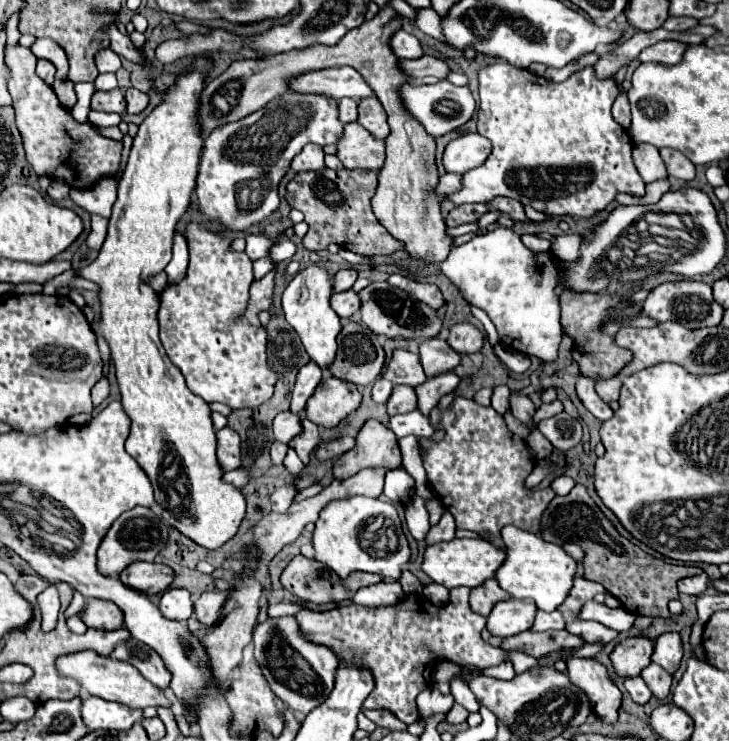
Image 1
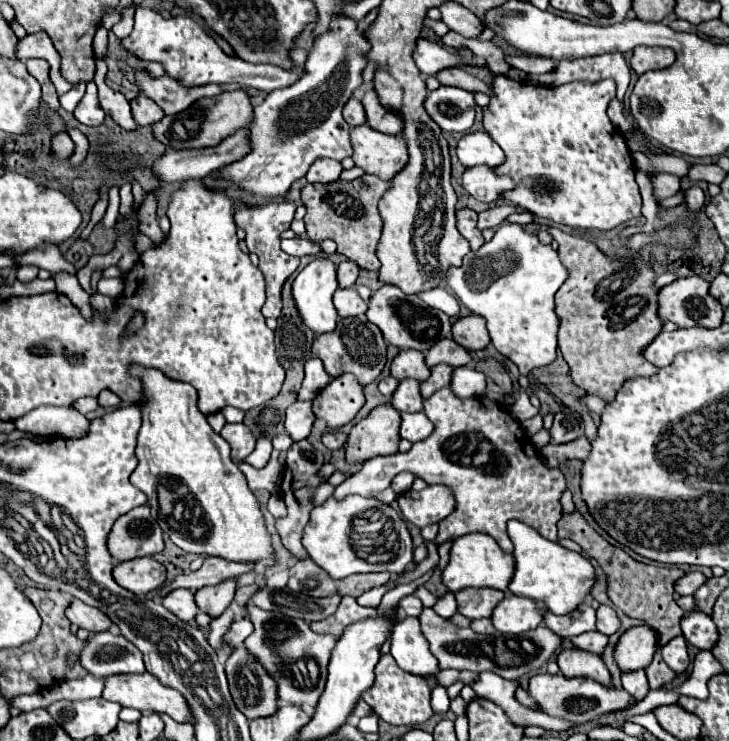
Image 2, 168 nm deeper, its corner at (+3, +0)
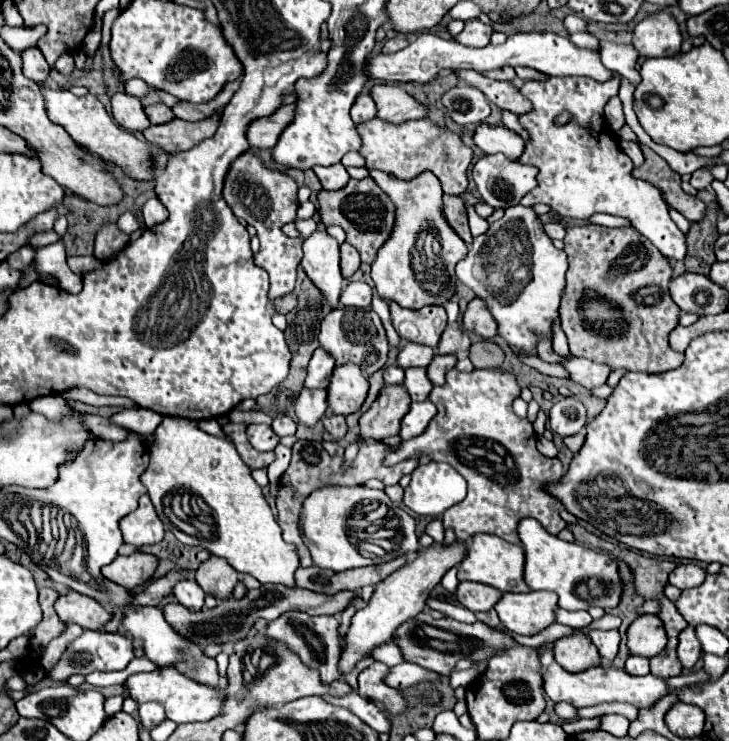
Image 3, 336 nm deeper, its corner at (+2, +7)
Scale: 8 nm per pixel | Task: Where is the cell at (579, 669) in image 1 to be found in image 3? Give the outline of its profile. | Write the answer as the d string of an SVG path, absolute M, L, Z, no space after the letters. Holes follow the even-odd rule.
M573 632L571 636L563 636L553 644L555 662L561 664L567 672L583 672L601 662L597 648L589 642L589 636L583 632Z

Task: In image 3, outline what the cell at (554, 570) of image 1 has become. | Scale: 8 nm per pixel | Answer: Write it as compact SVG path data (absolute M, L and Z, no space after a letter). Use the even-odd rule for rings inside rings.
M533 518L519 522L519 538L525 548L525 582L531 590L555 592L559 596L559 608L565 610L589 610L591 606L611 610L619 606L623 584L619 564L609 554L595 552L585 544L565 542L549 534Z

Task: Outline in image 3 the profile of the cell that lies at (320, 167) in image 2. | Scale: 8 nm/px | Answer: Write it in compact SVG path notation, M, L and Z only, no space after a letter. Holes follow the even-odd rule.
M337 162L333 166L327 166L327 168L325 166L315 166L313 170L319 176L319 180L323 184L323 190L341 190L349 182L349 174L347 174L347 170L341 162Z

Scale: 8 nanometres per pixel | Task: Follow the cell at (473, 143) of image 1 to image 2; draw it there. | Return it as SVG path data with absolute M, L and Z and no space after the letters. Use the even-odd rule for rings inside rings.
M486 133L464 135L456 145L456 155L464 167L476 165L496 167L504 161L502 149Z

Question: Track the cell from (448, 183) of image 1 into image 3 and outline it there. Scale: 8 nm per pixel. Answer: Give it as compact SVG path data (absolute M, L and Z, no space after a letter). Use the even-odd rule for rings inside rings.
M493 154L477 160L473 180L483 202L495 208L509 208L517 206L537 186L537 168L509 160L503 154Z

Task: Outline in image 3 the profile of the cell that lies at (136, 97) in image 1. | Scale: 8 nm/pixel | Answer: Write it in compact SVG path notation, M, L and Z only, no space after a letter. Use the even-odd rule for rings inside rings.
M155 104L155 106L145 106L145 114L151 120L151 124L165 124L175 118L173 110L165 104Z

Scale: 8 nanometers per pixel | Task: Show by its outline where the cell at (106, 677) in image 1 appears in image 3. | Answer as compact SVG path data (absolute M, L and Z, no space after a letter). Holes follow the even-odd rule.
M159 668L155 672L141 672L133 674L125 680L123 684L133 700L141 702L161 702L165 706L167 718L185 724L185 722L207 722L223 714L223 702L225 702L225 686L219 688L209 688L205 684L199 684L185 674L181 674L177 668Z

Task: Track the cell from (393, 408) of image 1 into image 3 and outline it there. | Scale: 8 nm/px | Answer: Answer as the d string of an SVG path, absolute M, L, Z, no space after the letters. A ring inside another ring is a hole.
M409 368L405 372L405 388L411 394L411 400L415 402L423 402L429 398L429 392L433 388L431 380L427 378L427 370L425 368Z

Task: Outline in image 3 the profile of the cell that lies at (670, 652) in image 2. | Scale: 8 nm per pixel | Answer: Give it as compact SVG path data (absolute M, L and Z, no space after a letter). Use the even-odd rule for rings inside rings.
M687 626L681 634L679 634L679 648L677 648L677 656L681 660L681 664L691 670L697 660L701 658L703 650L701 650L701 642L697 640L695 636L695 628L693 626Z

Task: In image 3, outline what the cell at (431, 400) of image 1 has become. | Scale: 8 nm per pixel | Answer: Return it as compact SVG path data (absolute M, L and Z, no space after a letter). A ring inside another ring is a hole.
M437 354L435 358L433 358L433 362L429 364L429 368L427 368L427 374L429 374L429 380L433 382L433 384L443 384L445 382L445 374L451 370L451 368L455 368L455 364L457 364L457 356L441 356L441 354Z

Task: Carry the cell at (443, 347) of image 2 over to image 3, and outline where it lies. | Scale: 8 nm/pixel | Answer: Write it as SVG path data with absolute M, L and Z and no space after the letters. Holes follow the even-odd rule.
M447 326L447 330L441 336L441 342L437 346L439 354L457 354L459 350L469 350L471 338L465 330L457 326Z

